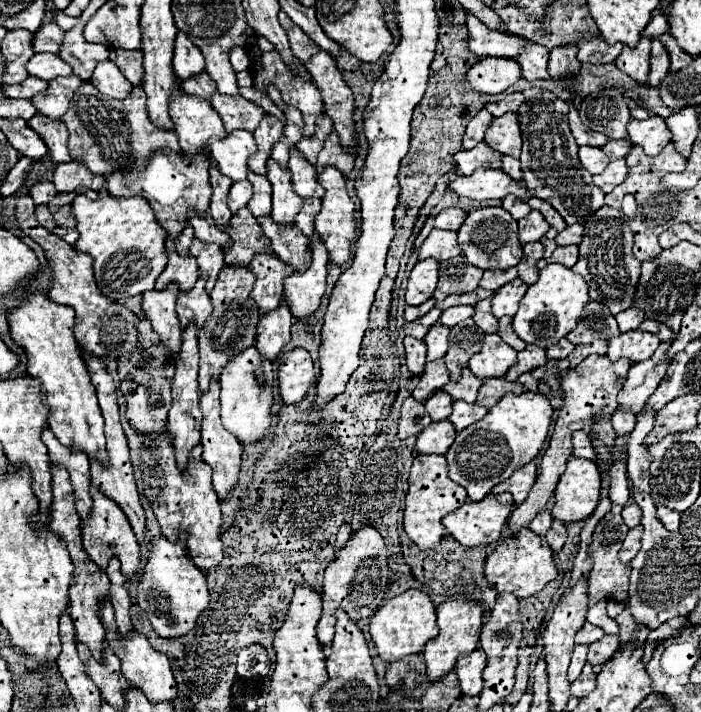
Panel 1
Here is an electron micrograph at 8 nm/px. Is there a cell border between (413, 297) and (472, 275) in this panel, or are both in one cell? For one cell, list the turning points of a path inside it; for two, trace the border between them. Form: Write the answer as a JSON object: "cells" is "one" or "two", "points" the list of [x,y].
{"cells":"two","points":[[433,298],[435,289],[438,285],[440,262]]}

